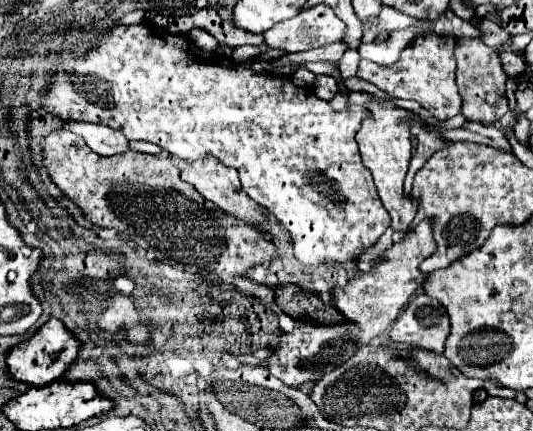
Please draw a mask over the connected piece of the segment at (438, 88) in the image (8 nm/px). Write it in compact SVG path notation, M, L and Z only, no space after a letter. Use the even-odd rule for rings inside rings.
M430 32L417 34L413 44L409 44L401 58L393 66L380 66L362 59L358 65L356 76L379 86L389 96L411 98L425 106L435 118L447 120L461 114L461 96L457 92L455 81L456 60L453 52L444 52L446 36L438 36Z

